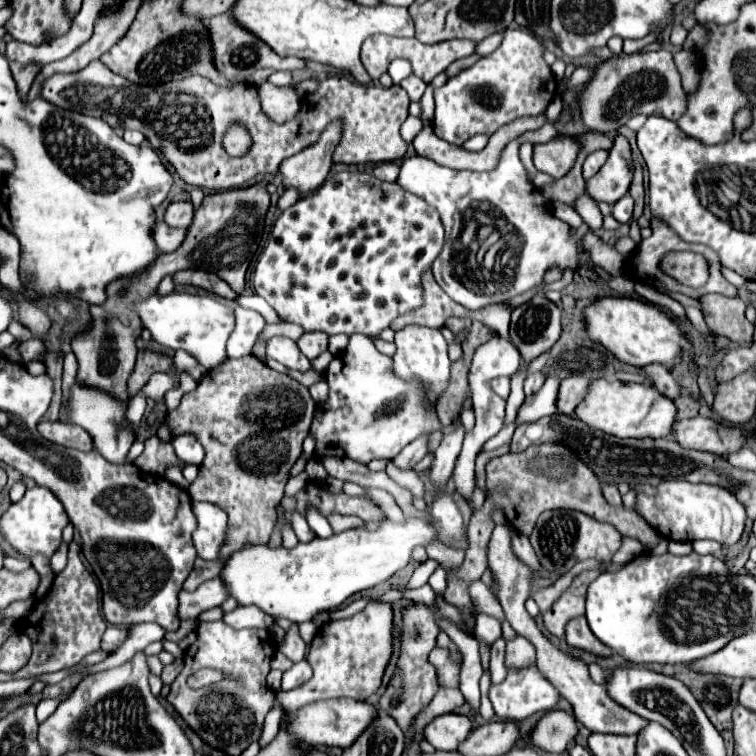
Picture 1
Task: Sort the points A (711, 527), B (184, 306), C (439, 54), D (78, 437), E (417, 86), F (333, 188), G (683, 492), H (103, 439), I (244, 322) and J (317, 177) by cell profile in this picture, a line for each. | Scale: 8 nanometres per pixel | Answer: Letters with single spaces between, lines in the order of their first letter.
A G
B
C
D
E
F
H
I
J

